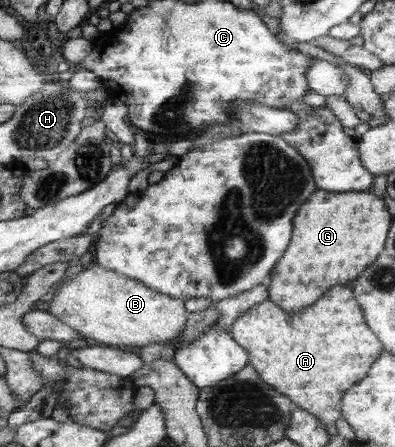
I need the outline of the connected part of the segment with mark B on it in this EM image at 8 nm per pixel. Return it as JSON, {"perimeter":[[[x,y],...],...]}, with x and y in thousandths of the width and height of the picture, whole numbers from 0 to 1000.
{"perimeter":[[[251,588],[225,591],[225,597],[190,613],[154,635],[144,658],[127,671],[122,696],[195,738],[225,765],[276,776],[296,774],[372,774],[372,770],[441,770],[468,743],[478,725],[478,696],[466,671],[420,660],[397,647],[377,644],[357,629],[311,617],[306,611],[276,604]]]}

